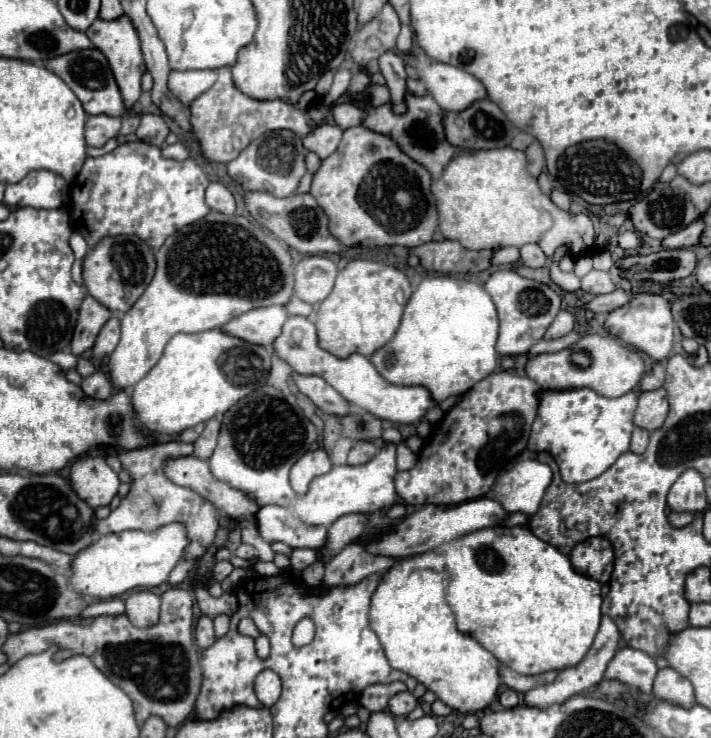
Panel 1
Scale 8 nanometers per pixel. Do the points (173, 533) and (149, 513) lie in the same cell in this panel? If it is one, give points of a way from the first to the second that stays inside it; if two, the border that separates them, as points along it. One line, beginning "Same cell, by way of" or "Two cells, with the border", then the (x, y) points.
Two cells, with the border (96, 536), (128, 530), (155, 532), (158, 528), (168, 524), (183, 524), (186, 527), (189, 542), (184, 550), (182, 559), (170, 572), (166, 585)

